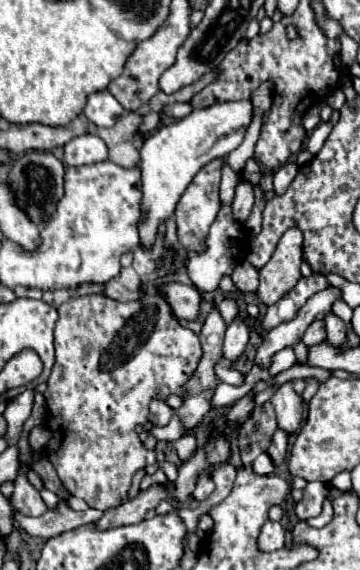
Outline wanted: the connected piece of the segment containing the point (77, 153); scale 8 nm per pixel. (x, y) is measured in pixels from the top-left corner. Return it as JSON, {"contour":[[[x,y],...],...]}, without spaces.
{"contour":[[[85,134],[64,145],[63,162],[67,166],[85,166],[107,160],[107,144],[95,134]]]}

